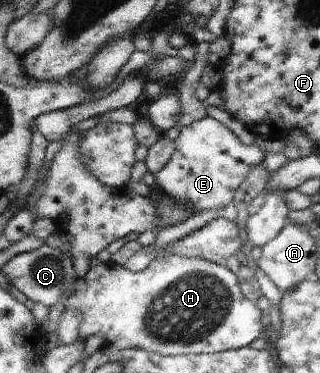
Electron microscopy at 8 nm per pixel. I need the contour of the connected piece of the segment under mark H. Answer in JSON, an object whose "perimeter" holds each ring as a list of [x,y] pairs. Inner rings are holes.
{"perimeter":[[[99,255],[99,257],[91,261],[89,270],[81,275],[86,280],[87,287],[85,289],[77,289],[66,301],[65,306],[79,312],[78,339],[88,343],[93,337],[100,336],[104,340],[104,345],[99,351],[103,354],[106,353],[106,350],[110,350],[115,354],[129,349],[141,349],[148,353],[157,353],[163,356],[222,353],[226,350],[251,345],[255,339],[261,337],[261,332],[264,331],[263,325],[261,325],[261,311],[243,295],[236,274],[233,271],[229,271],[228,267],[209,262],[208,260],[185,258],[182,256],[164,256],[163,258],[154,258],[143,271],[133,273],[123,266],[114,264],[105,255]]]}

